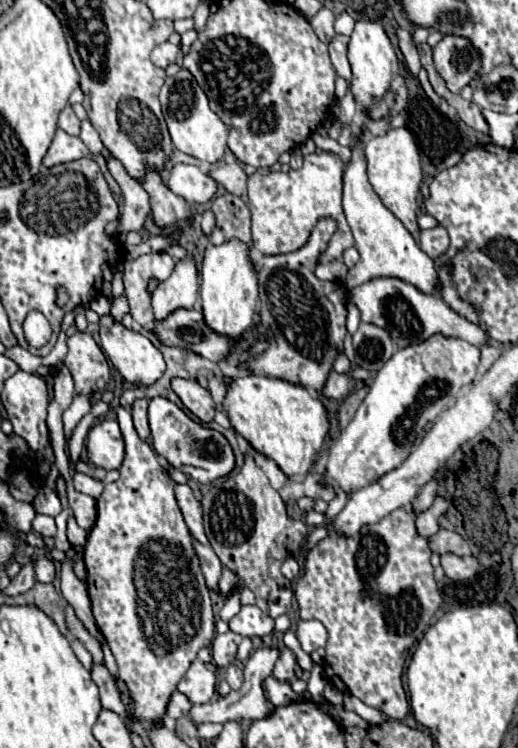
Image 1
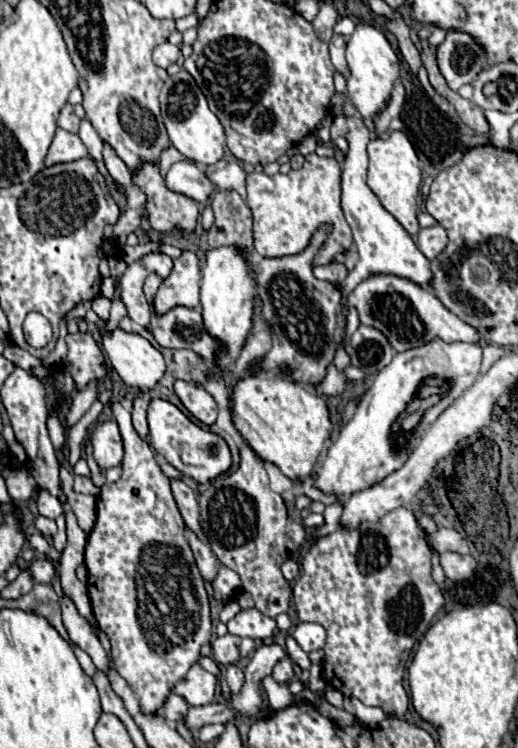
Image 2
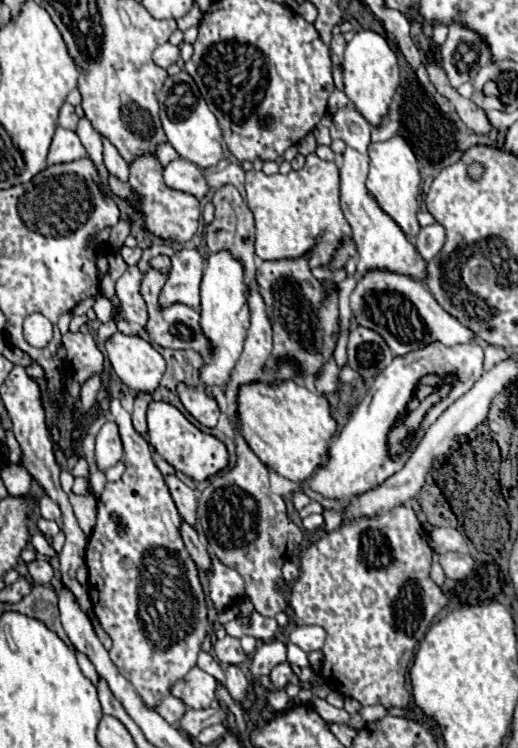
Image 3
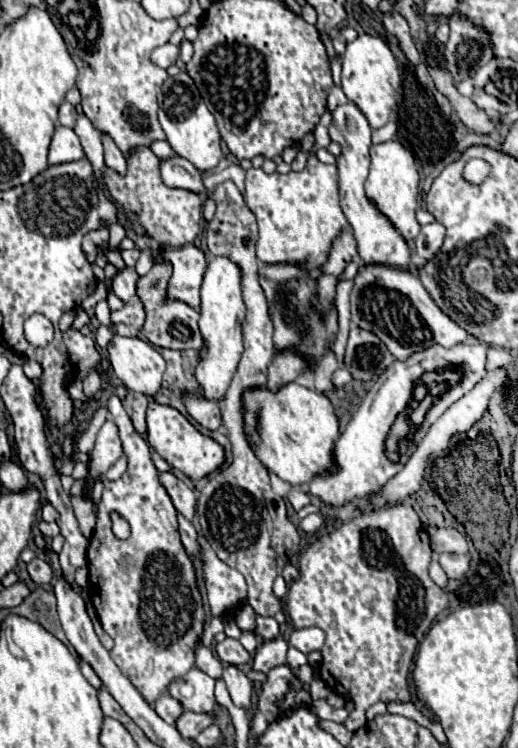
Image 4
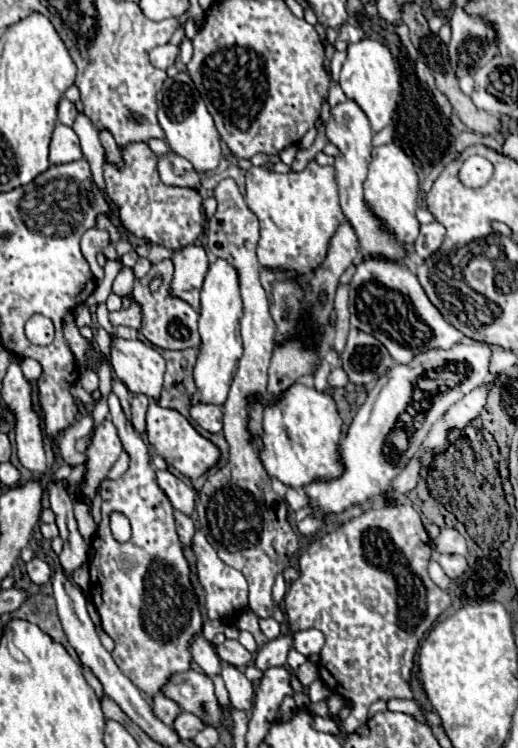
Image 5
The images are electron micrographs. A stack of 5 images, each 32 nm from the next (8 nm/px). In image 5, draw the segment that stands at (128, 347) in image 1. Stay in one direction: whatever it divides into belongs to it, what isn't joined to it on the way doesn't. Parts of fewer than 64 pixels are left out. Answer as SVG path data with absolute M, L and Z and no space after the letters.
M116 338L110 348L110 364L130 392L160 398L166 362L156 348L142 340Z

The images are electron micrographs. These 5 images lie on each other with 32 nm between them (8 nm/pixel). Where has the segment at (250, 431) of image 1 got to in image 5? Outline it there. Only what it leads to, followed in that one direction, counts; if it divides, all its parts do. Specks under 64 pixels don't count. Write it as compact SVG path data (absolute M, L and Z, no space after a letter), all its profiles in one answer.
M304 384L290 386L274 404L264 400L264 450L260 458L266 472L290 488L302 488L316 480L336 480L344 472L340 460L342 424L334 398Z

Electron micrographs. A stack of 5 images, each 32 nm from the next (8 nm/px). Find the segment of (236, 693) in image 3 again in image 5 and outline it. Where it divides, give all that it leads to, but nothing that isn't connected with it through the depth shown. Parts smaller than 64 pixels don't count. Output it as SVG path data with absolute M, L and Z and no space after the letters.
M226 664L222 668L222 678L230 696L230 704L236 710L244 710L248 712L252 708L252 698L254 698L254 686L252 682L244 676L244 672L240 672L238 668Z

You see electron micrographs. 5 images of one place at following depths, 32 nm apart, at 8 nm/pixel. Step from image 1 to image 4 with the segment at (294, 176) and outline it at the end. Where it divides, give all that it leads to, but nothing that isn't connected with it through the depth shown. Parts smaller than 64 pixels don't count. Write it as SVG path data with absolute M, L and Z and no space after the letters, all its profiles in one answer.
M312 156L312 158L308 160L306 168L300 170L300 172L288 172L288 174L278 174L278 172L274 172L274 174L266 174L262 168L250 168L250 170L246 172L246 204L248 204L248 208L256 214L256 220L258 220L258 230L260 230L260 232L258 232L256 256L258 256L258 260L264 262L264 264L304 264L306 270L320 268L320 266L326 262L326 258L328 258L328 252L330 252L330 246L332 246L334 236L336 236L342 228L348 228L348 220L346 220L346 216L344 216L344 212L342 212L342 208L340 208L340 204L338 204L336 166L332 166L332 164L322 164L322 162L318 162L316 156Z

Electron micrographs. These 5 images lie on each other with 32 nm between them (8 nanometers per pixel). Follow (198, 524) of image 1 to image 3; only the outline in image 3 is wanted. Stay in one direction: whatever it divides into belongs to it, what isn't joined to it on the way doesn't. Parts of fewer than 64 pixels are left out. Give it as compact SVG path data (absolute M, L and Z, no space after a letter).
M164 476L164 482L170 490L170 496L180 512L180 516L194 526L194 520L196 520L196 494L192 488L188 488L180 478L176 476Z

